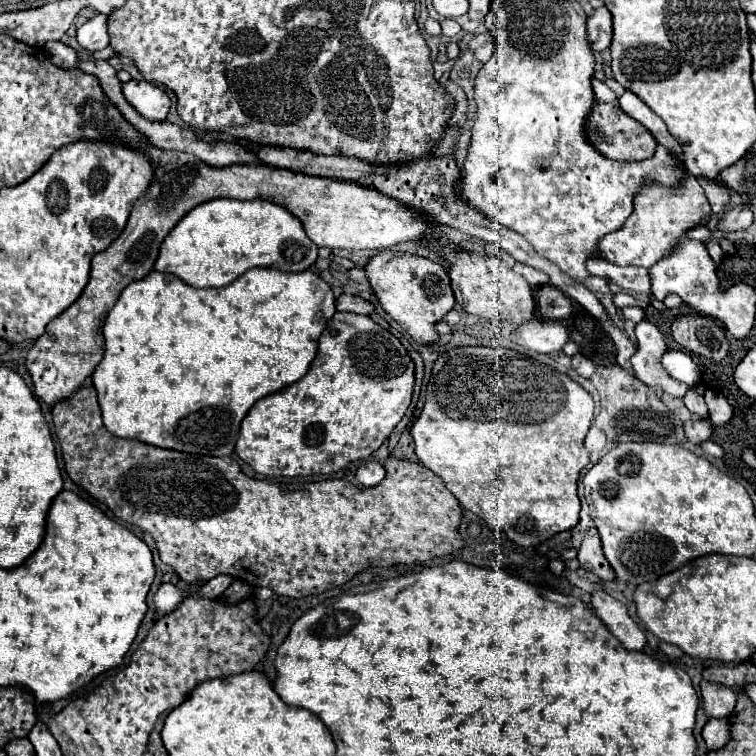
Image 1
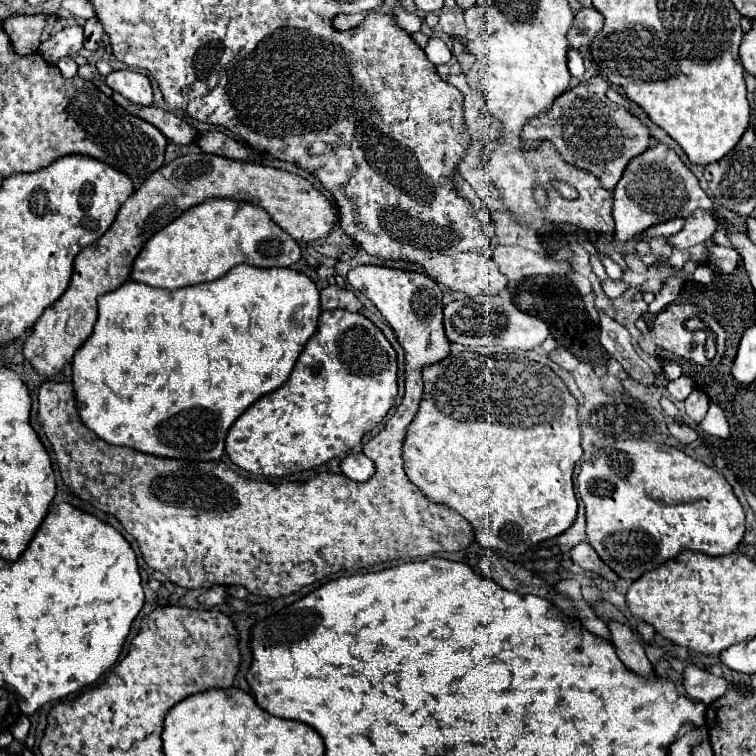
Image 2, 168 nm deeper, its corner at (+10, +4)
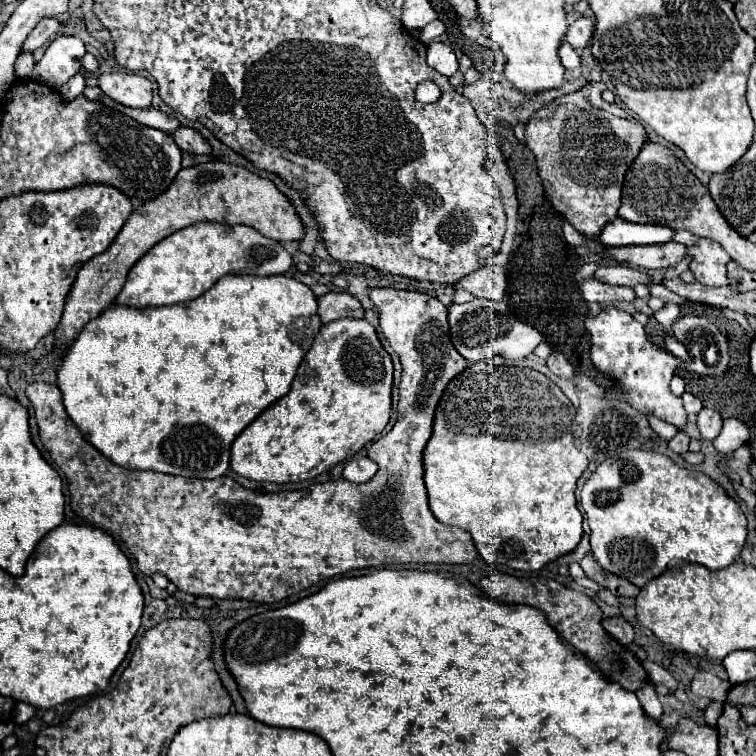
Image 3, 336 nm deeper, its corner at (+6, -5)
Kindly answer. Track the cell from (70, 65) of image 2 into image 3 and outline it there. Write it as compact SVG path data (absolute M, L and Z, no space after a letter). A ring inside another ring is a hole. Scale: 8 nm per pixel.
M78 72L74 78L70 78L70 80L58 90L58 94L60 94L62 100L74 100L76 96L82 94L84 86L86 86L86 84L84 84L84 76Z

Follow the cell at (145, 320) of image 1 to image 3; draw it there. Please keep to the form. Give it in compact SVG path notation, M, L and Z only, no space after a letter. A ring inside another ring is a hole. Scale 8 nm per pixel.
M224 276L202 296L174 306L132 310L128 306L110 306L98 318L90 320L78 338L68 348L62 364L56 370L56 386L62 392L62 404L68 418L82 432L82 436L108 460L128 470L154 470L164 474L178 474L186 478L220 478L230 466L230 446L236 436L264 412L270 404L284 398L290 390L290 384L296 376L296 370L310 350L310 344L320 330L322 322L318 316L318 304L314 292L288 276Z

